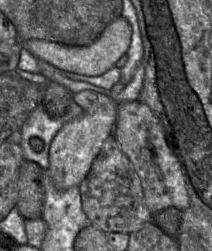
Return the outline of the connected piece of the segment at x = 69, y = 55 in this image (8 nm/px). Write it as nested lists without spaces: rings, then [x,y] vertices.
[[[123,17],[112,21],[90,45],[69,46],[57,42],[30,39],[22,43],[22,47],[28,50],[36,58],[55,66],[56,68],[80,75],[99,76],[112,69],[115,63],[127,53],[132,36],[130,23]]]

